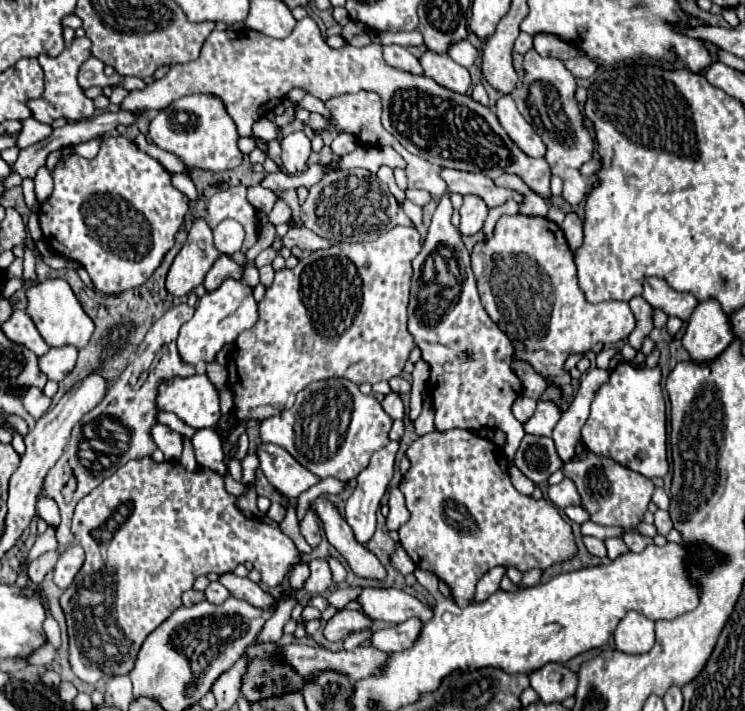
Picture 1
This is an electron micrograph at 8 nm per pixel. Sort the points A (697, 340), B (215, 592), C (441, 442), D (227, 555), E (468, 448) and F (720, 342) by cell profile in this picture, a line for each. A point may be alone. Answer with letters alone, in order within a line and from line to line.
A F
B
C E
D

